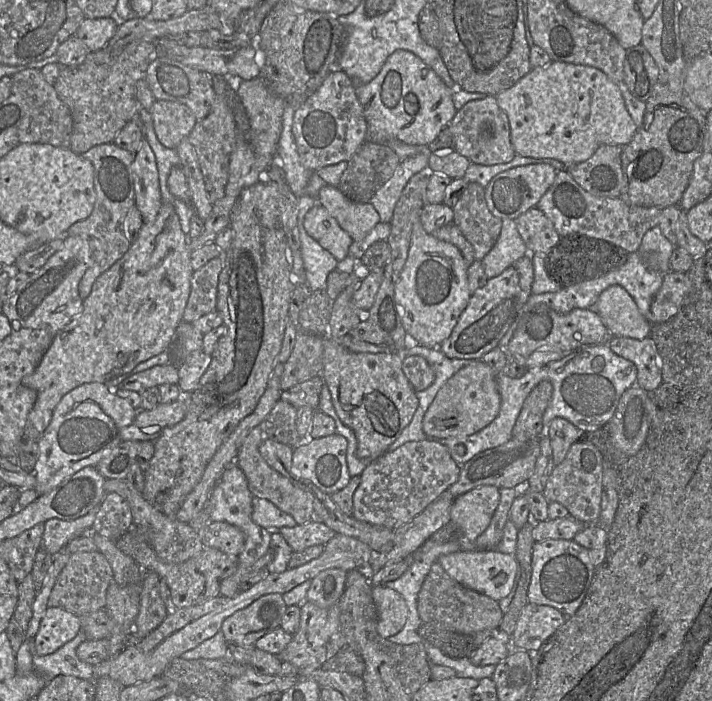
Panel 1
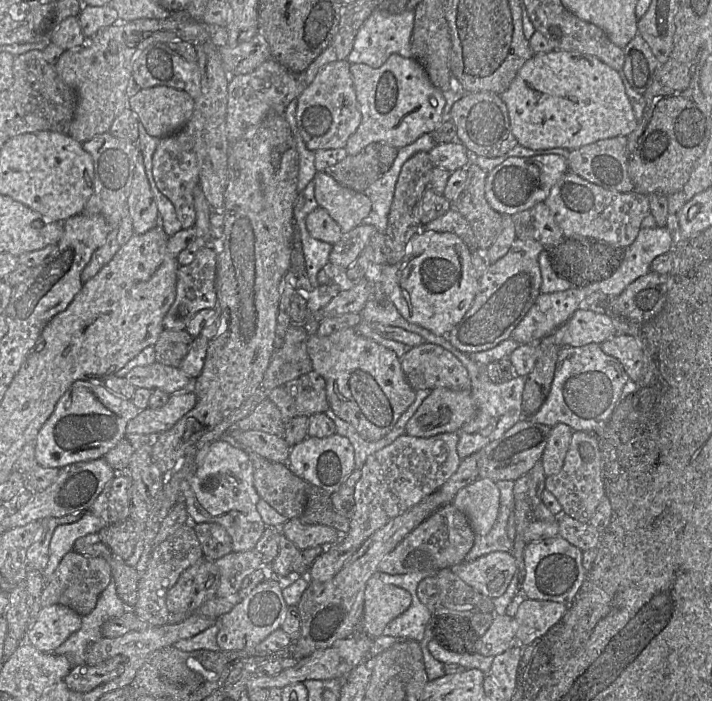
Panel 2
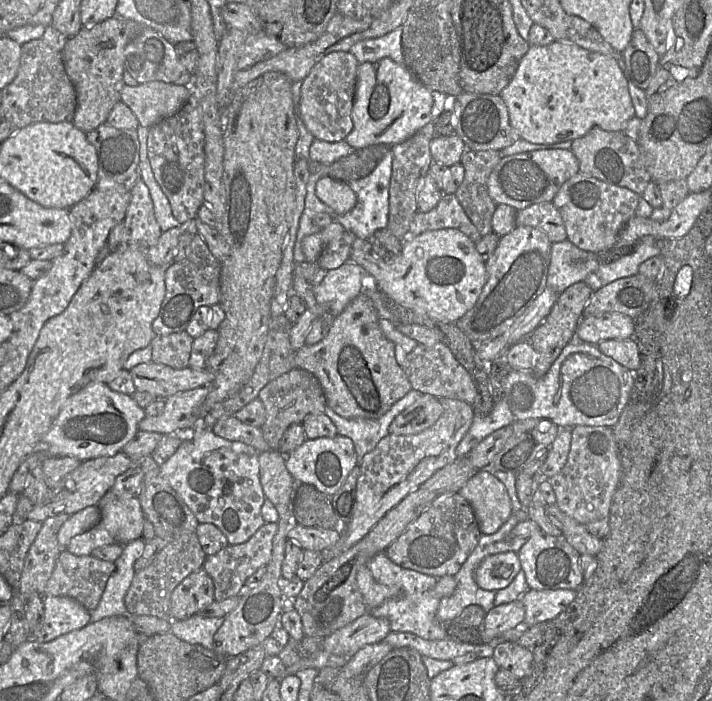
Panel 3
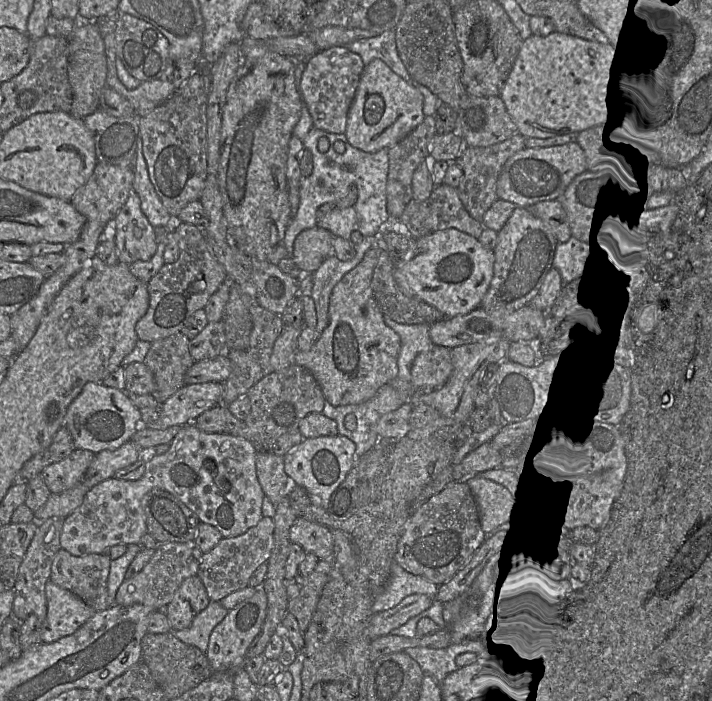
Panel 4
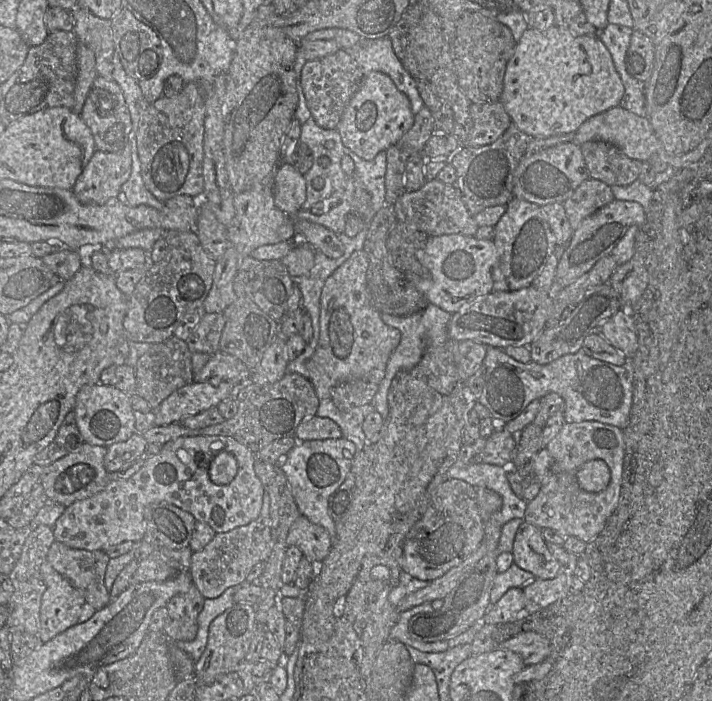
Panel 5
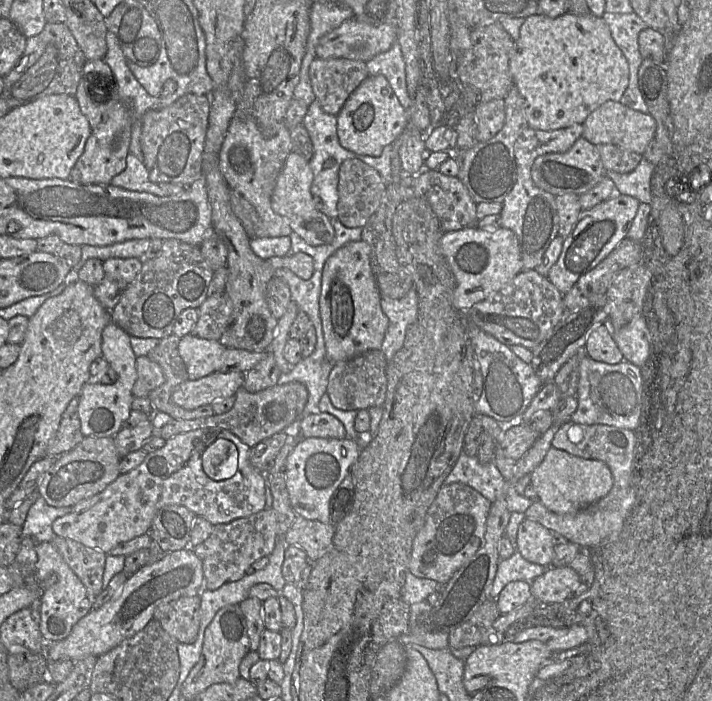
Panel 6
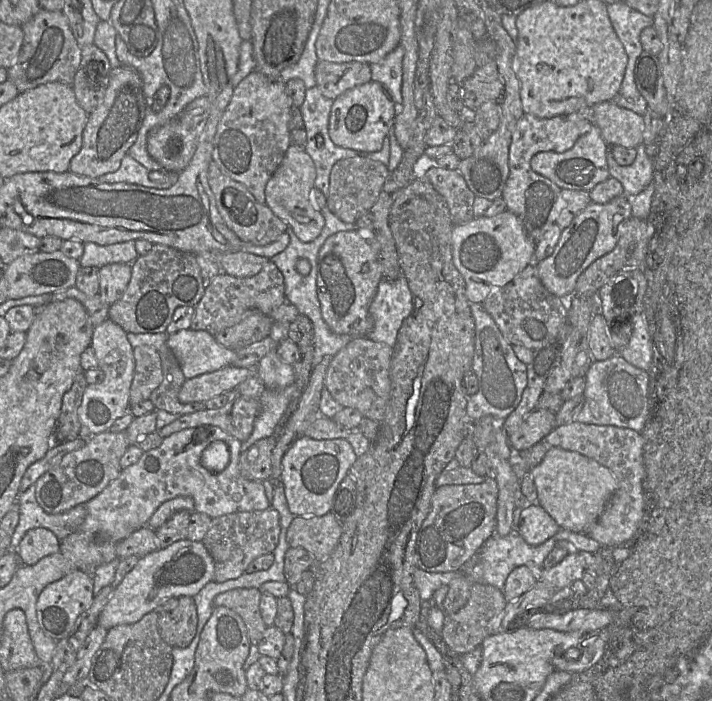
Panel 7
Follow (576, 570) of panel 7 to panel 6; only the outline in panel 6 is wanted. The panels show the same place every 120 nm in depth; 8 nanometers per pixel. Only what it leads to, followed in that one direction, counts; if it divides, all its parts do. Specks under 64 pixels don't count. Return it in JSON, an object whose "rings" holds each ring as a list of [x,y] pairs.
{"rings":[[[570,565],[548,567],[532,582],[532,596],[539,604],[562,602],[572,597],[580,582],[580,574]]]}

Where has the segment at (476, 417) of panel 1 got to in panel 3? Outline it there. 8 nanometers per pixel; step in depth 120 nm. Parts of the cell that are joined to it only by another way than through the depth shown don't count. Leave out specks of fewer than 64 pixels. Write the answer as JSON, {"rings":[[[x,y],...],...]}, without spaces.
{"rings":[[[423,394],[411,406],[398,414],[389,426],[393,435],[413,435],[431,427],[442,415],[439,398]]]}

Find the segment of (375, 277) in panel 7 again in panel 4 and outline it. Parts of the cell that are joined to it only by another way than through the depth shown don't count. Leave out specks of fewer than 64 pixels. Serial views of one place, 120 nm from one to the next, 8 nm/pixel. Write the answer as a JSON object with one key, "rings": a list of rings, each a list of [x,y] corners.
{"rings":[[[371,247],[361,262],[334,287],[329,303],[329,322],[308,351],[296,351],[293,364],[309,370],[318,381],[326,401],[334,406],[360,404],[396,378],[400,336],[384,322],[371,282],[380,247]]]}

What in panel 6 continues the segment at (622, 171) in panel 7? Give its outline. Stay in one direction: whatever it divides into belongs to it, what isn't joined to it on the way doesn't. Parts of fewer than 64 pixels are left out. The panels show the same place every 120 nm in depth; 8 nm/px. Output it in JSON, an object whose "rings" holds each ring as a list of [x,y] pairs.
{"rings":[[[642,158],[638,166],[630,173],[620,174],[606,170],[606,176],[610,178],[622,195],[631,196],[640,203],[651,204],[651,179],[655,165]]]}

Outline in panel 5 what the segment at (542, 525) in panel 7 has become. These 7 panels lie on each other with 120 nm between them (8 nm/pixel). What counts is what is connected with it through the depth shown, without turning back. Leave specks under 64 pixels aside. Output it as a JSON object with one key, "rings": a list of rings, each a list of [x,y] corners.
{"rings":[[[527,521],[517,530],[512,553],[514,563],[537,579],[552,579],[564,570],[549,550],[541,529]]]}

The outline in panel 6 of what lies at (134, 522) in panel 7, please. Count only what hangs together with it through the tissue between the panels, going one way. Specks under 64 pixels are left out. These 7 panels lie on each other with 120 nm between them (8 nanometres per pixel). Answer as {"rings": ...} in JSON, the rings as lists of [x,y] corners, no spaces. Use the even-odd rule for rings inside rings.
{"rings":[[[219,428],[175,435],[163,447],[148,453],[136,468],[120,474],[103,491],[78,502],[69,514],[54,520],[53,532],[107,554],[119,543],[148,534],[154,515],[164,506],[184,506],[212,525],[255,514],[265,509],[266,476],[251,465],[250,448],[230,431]],[[217,438],[231,441],[238,450],[236,473],[222,481],[210,479],[202,469],[202,454]]]}

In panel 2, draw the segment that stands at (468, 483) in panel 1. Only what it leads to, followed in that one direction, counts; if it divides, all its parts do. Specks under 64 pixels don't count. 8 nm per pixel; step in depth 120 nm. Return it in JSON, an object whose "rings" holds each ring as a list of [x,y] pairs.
{"rings":[[[523,417],[501,438],[492,441],[477,452],[479,478],[489,478],[493,481],[516,481],[521,476],[530,473],[535,464],[542,461],[550,431],[550,426]]]}

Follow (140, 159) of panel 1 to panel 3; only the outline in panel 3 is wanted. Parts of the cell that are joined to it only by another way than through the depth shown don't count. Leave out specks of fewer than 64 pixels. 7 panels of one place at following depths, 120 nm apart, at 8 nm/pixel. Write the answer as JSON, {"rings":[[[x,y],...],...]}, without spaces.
{"rings":[[[138,177],[131,190],[131,199],[123,223],[130,247],[148,249],[157,244],[162,230],[155,218],[153,202],[145,182]]]}

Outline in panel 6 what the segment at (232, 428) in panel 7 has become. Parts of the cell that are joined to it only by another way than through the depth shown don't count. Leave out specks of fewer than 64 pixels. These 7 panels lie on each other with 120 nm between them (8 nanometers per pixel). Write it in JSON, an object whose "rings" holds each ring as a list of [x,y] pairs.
{"rings":[[[299,382],[276,384],[255,393],[248,392],[241,387],[236,392],[234,405],[229,411],[192,420],[171,420],[158,430],[153,428],[153,435],[168,440],[175,435],[192,430],[219,428],[230,431],[247,446],[253,447],[264,439],[286,429],[296,431],[307,400],[308,390],[304,384]]]}

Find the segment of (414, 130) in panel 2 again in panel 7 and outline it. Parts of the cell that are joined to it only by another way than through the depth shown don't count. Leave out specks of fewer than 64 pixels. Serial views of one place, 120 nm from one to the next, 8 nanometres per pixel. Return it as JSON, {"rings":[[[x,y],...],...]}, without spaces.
{"rings":[[[371,80],[356,86],[333,100],[328,128],[330,138],[337,146],[361,153],[380,151],[384,138],[394,127],[398,107],[379,82]]]}

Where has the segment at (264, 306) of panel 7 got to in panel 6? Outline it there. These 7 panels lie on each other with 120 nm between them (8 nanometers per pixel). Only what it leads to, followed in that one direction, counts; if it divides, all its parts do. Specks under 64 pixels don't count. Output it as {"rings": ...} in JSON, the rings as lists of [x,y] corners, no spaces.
{"rings":[[[208,295],[198,308],[198,320],[191,334],[208,340],[219,340],[232,320],[233,306],[228,295]]]}

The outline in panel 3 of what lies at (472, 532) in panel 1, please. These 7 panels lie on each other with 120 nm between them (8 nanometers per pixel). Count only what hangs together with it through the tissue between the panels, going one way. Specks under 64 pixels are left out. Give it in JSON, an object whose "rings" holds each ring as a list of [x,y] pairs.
{"rings":[[[489,469],[479,470],[459,493],[471,504],[482,534],[494,534],[512,514],[505,485]]]}

